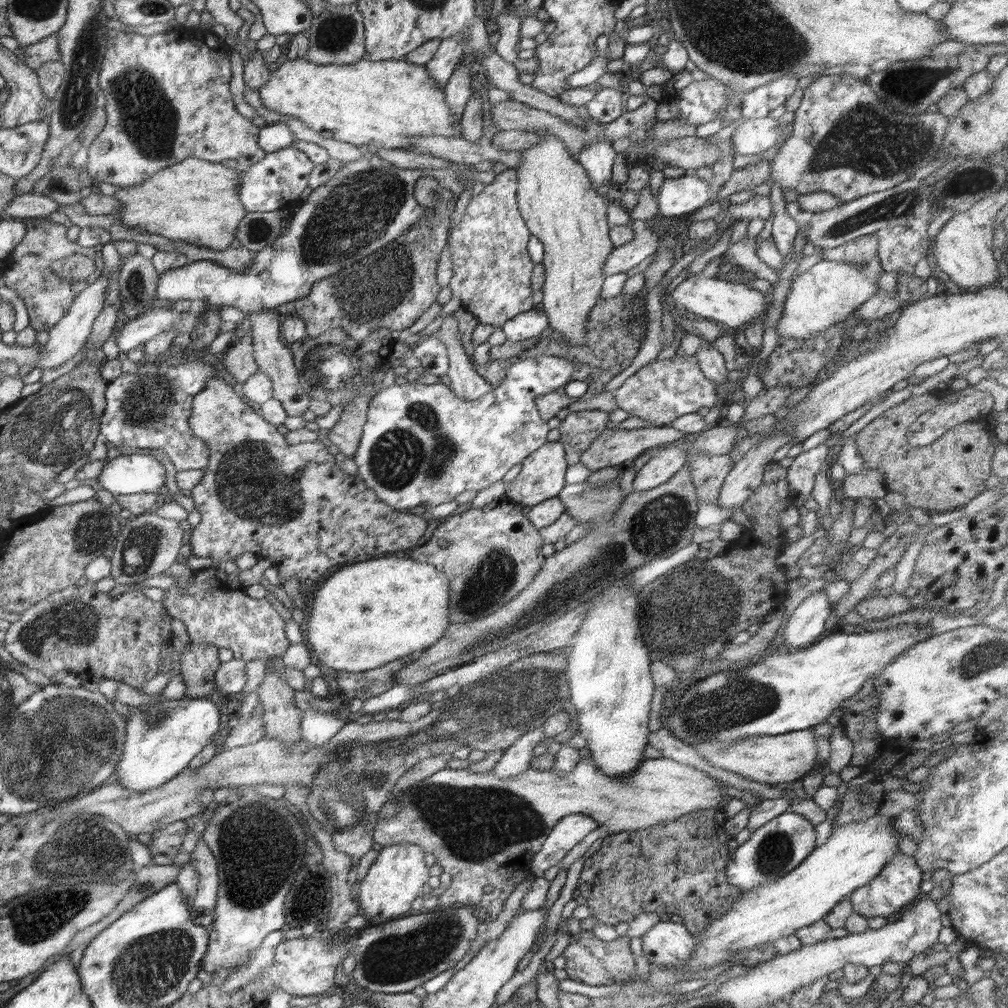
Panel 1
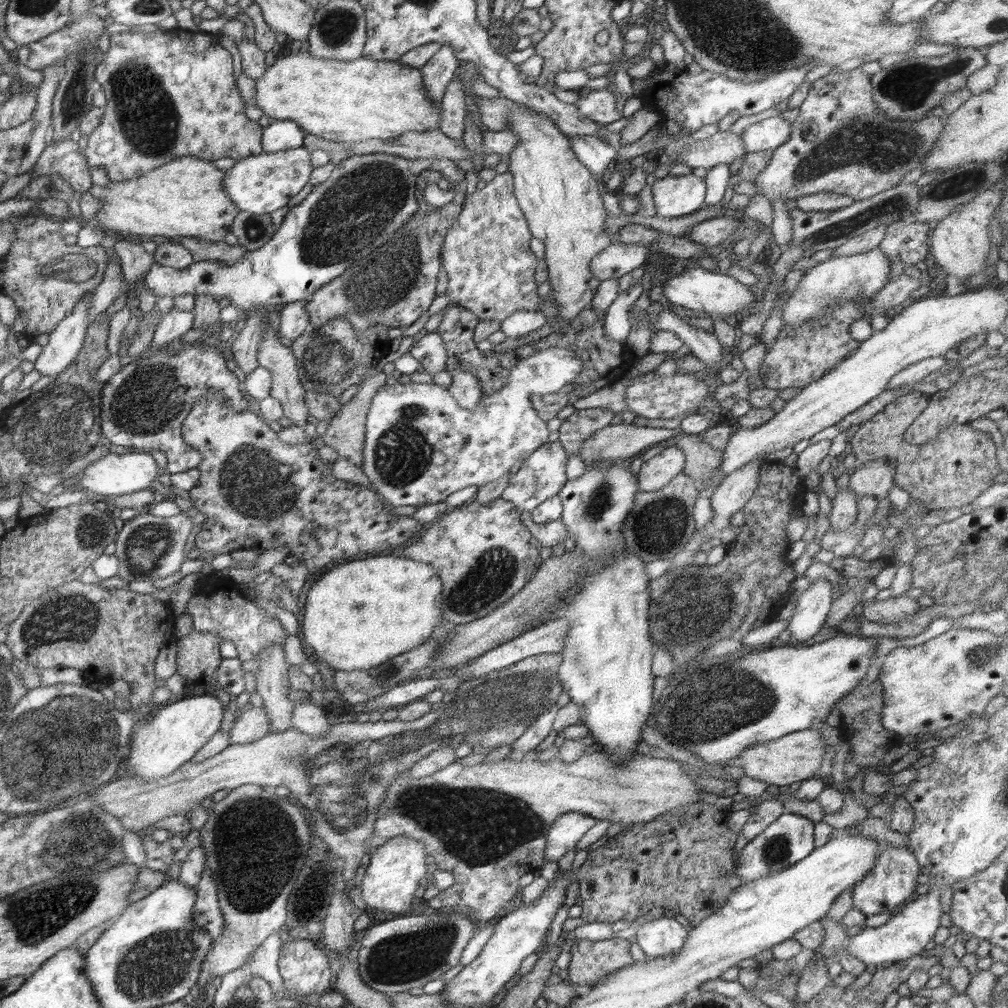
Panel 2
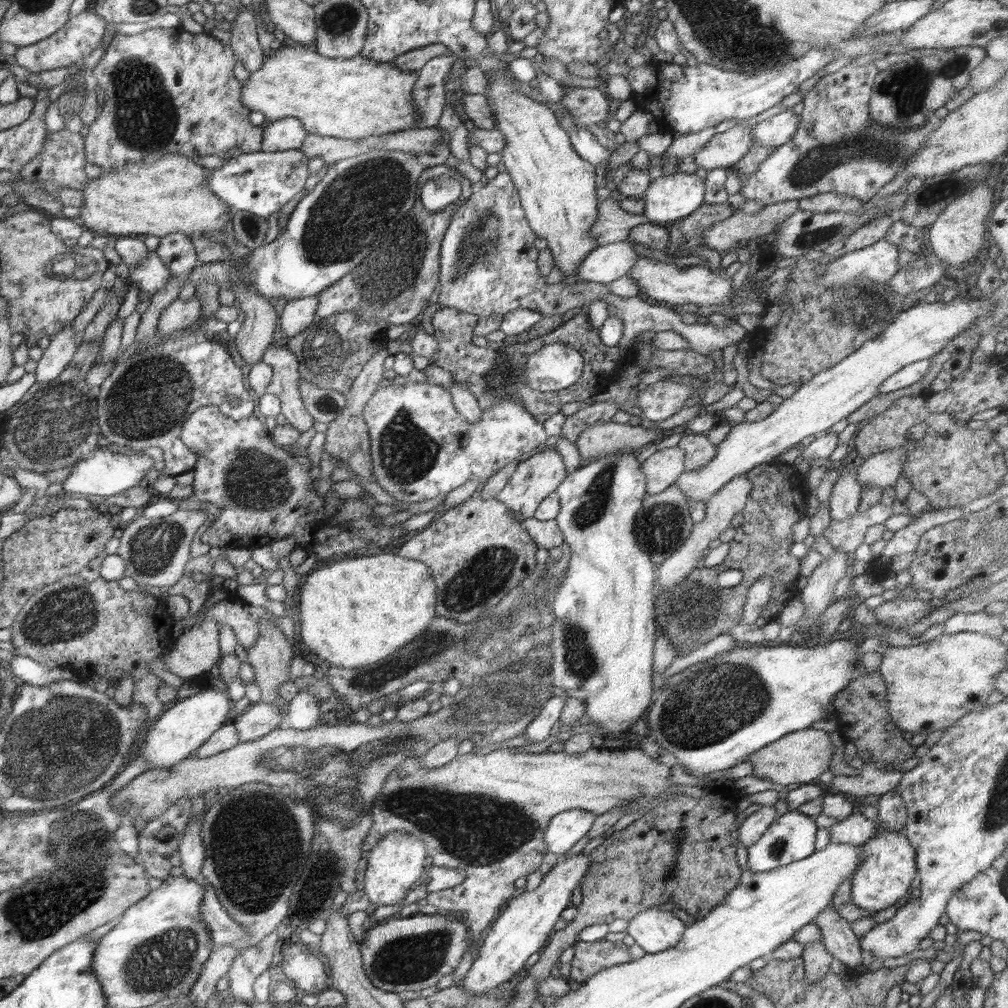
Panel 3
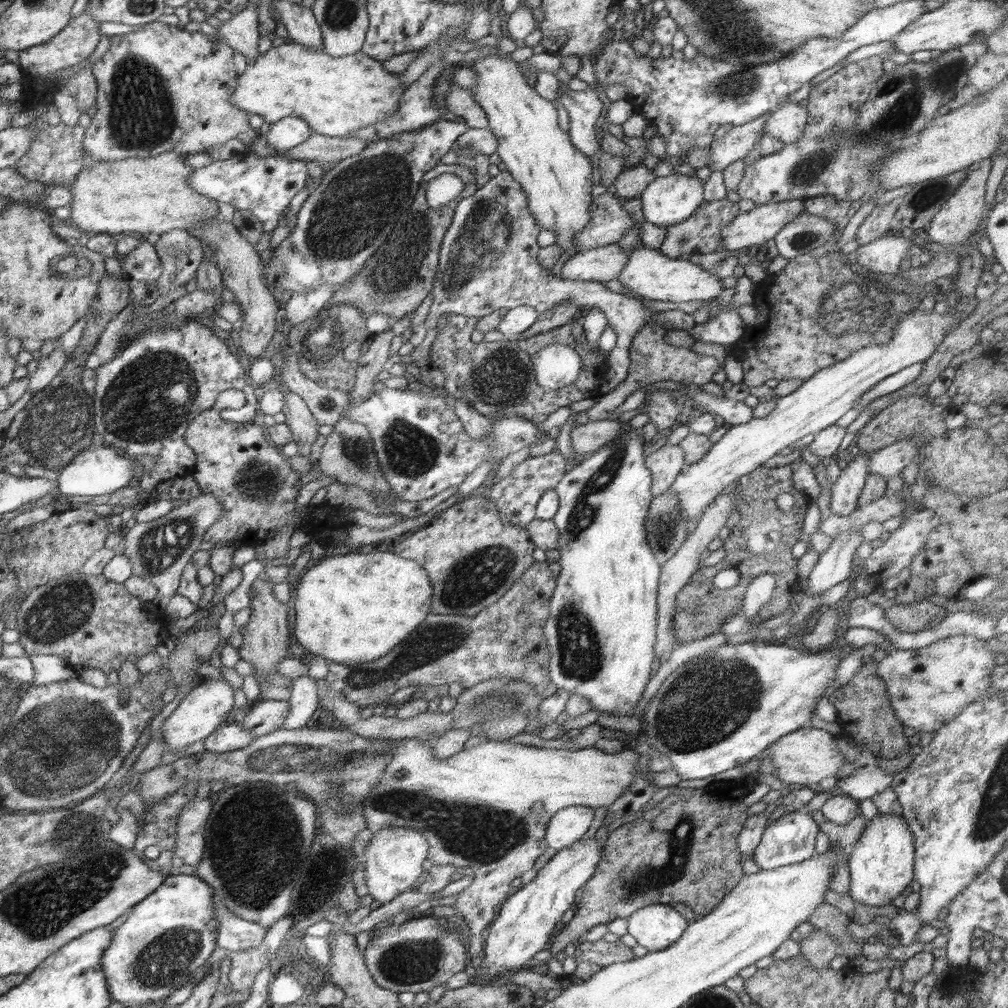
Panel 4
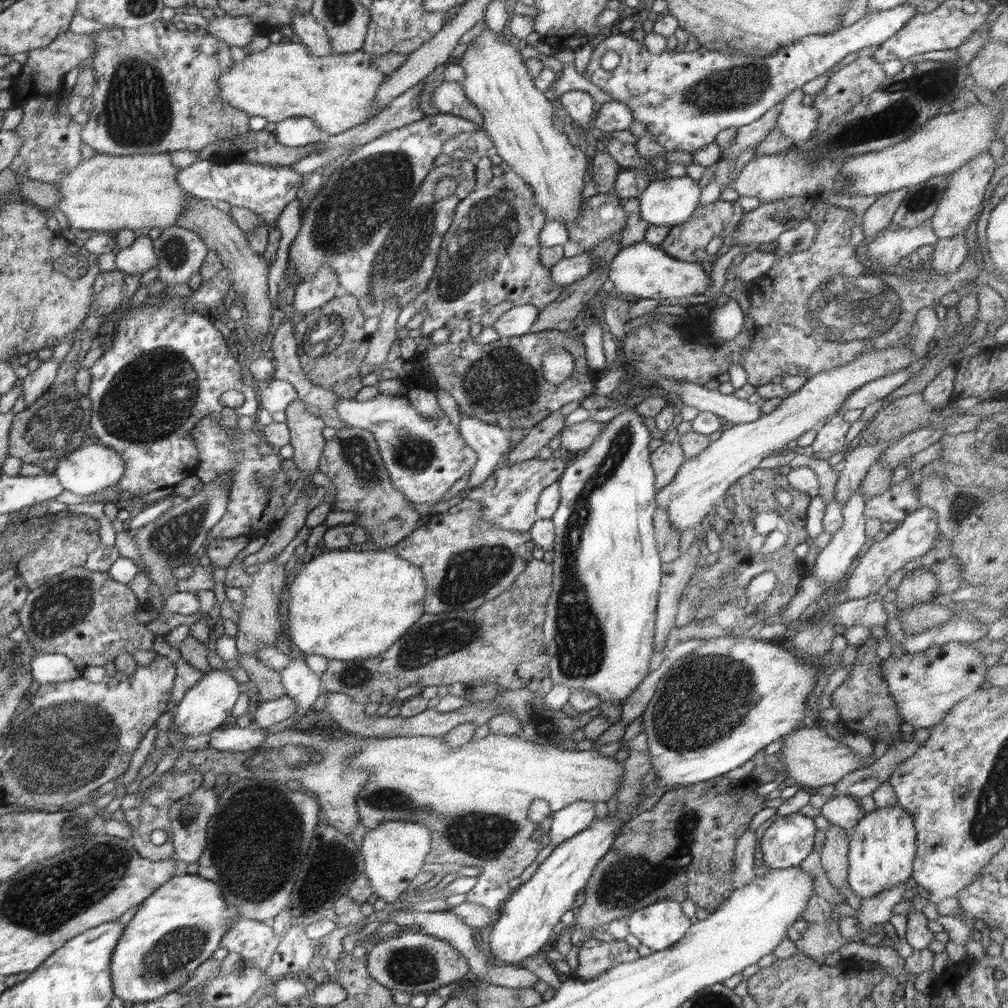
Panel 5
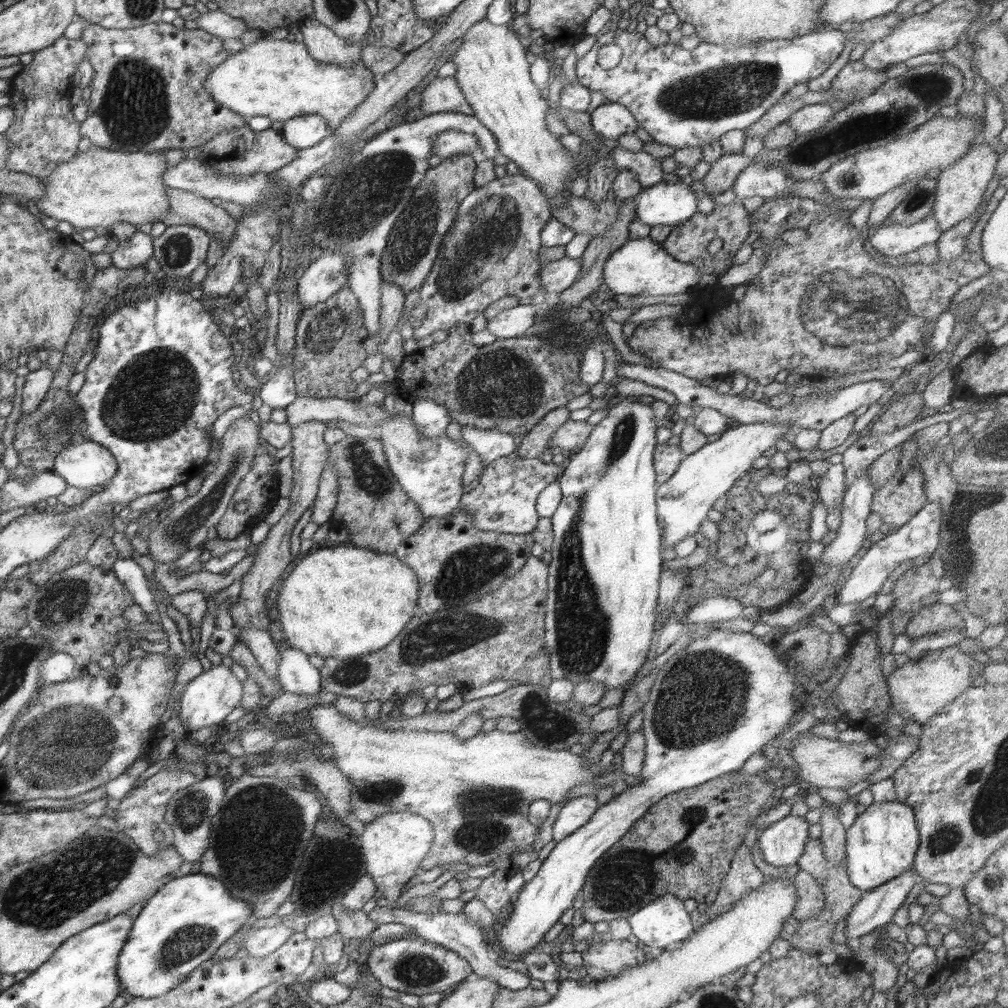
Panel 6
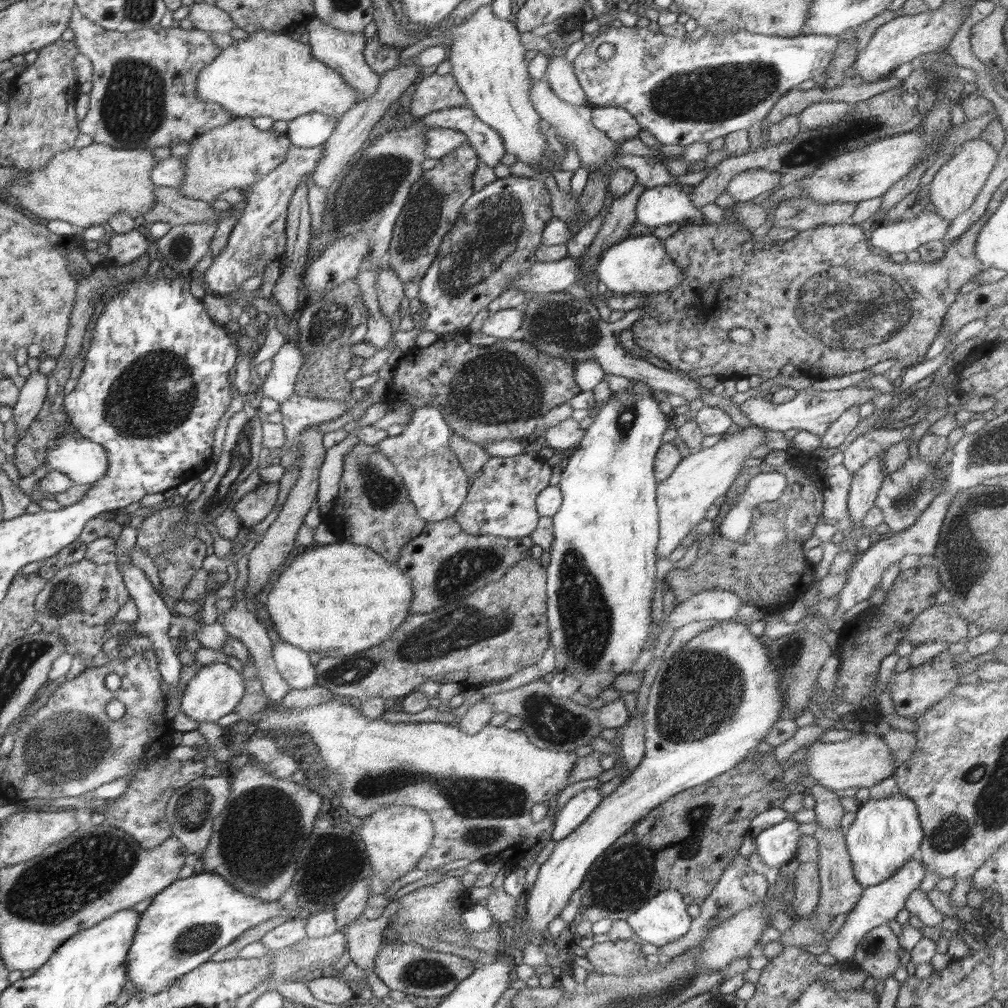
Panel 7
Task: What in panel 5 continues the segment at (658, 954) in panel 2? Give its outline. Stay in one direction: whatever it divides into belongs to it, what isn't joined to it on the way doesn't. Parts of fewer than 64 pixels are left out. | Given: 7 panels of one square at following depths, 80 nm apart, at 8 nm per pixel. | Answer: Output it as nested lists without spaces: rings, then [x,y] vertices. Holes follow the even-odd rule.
[[[663,900],[642,910],[634,911],[628,917],[629,931],[641,944],[653,951],[670,948],[686,934],[692,922],[680,907],[680,902]]]

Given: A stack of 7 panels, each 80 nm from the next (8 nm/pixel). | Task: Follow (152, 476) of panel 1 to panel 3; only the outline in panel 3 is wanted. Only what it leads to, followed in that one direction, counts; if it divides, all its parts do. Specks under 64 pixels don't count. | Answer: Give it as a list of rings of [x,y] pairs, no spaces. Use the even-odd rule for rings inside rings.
[[[106,448],[95,450],[86,458],[76,462],[67,479],[62,483],[62,494],[66,496],[87,496],[90,499],[114,496],[130,488],[138,487],[138,482],[146,478],[146,470],[155,466],[149,455],[120,454]]]

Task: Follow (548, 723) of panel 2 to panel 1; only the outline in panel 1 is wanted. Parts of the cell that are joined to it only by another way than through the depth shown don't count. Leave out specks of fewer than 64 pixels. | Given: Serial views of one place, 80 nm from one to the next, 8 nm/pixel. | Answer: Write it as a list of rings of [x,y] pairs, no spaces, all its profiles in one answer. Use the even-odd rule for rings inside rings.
[[[543,724],[527,732],[502,753],[491,772],[500,778],[512,778],[524,773],[531,764],[532,750],[544,736]]]

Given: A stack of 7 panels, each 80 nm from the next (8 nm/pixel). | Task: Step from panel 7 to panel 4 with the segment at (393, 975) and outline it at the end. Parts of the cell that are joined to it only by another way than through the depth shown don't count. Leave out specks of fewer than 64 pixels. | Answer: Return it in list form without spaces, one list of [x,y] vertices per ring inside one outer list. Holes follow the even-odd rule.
[[[407,917],[395,922],[379,925],[370,934],[370,942],[363,951],[367,970],[374,983],[385,990],[402,993],[430,992],[434,987],[446,983],[448,978],[466,970],[466,949],[461,938],[454,932],[437,923],[434,917]]]

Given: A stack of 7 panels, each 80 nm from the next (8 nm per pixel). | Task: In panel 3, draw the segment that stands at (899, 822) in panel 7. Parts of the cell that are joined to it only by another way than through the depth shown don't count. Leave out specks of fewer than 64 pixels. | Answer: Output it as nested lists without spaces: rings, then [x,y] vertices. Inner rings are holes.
[[[883,826],[879,834],[861,847],[861,859],[861,865],[849,880],[851,901],[858,908],[870,912],[886,910],[912,890],[910,884],[917,875],[916,855],[901,830],[888,830]]]

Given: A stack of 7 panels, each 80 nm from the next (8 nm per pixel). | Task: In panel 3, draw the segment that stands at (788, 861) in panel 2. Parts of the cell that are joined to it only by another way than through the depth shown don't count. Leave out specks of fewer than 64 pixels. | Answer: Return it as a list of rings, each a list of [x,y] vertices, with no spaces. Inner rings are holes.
[[[788,810],[769,826],[769,829],[755,842],[747,848],[748,851],[748,871],[750,872],[770,872],[781,866],[786,866],[791,862],[808,858],[814,854],[815,834],[817,831],[815,818],[797,810]]]

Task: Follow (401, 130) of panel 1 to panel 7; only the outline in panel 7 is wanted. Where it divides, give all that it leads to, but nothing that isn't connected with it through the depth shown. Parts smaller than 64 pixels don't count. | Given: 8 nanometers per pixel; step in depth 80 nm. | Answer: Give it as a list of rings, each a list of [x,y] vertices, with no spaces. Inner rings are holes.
[[[266,30],[250,33],[244,40],[234,40],[228,48],[221,49],[214,63],[198,73],[197,91],[200,98],[218,103],[236,117],[253,119],[268,116],[274,121],[289,121],[312,112],[340,118],[359,97],[359,92],[350,88],[336,70],[314,59],[308,44],[302,44],[297,37],[290,37],[285,31]]]

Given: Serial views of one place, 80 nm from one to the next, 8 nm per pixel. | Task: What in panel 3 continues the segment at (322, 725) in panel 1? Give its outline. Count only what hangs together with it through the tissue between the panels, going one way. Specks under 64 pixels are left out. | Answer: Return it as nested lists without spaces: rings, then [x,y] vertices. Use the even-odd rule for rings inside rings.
[[[301,690],[287,706],[287,713],[283,718],[281,728],[310,730],[320,725],[322,712],[318,709],[320,702],[307,690]]]

